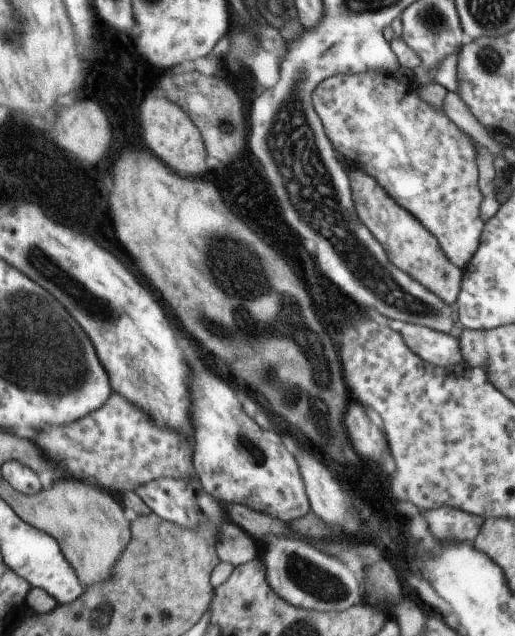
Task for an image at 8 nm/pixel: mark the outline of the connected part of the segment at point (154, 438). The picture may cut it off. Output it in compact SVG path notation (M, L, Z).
M117 392L104 407L68 427L46 427L38 433L34 443L56 461L62 471L68 471L72 479L88 481L96 477L98 485L118 496L135 492L136 487L158 477L186 479L188 475L188 479L193 479L197 476L192 441L176 429L155 424L140 407Z

